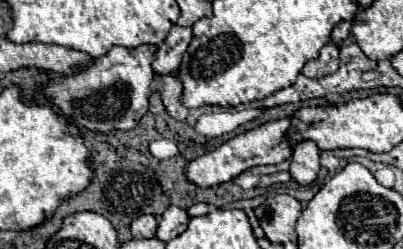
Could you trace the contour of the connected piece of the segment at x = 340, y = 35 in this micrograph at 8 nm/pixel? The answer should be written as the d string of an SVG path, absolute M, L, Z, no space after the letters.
M340 21L334 29L332 29L332 41L334 43L340 43L340 41L344 41L348 35L350 35L350 21Z

